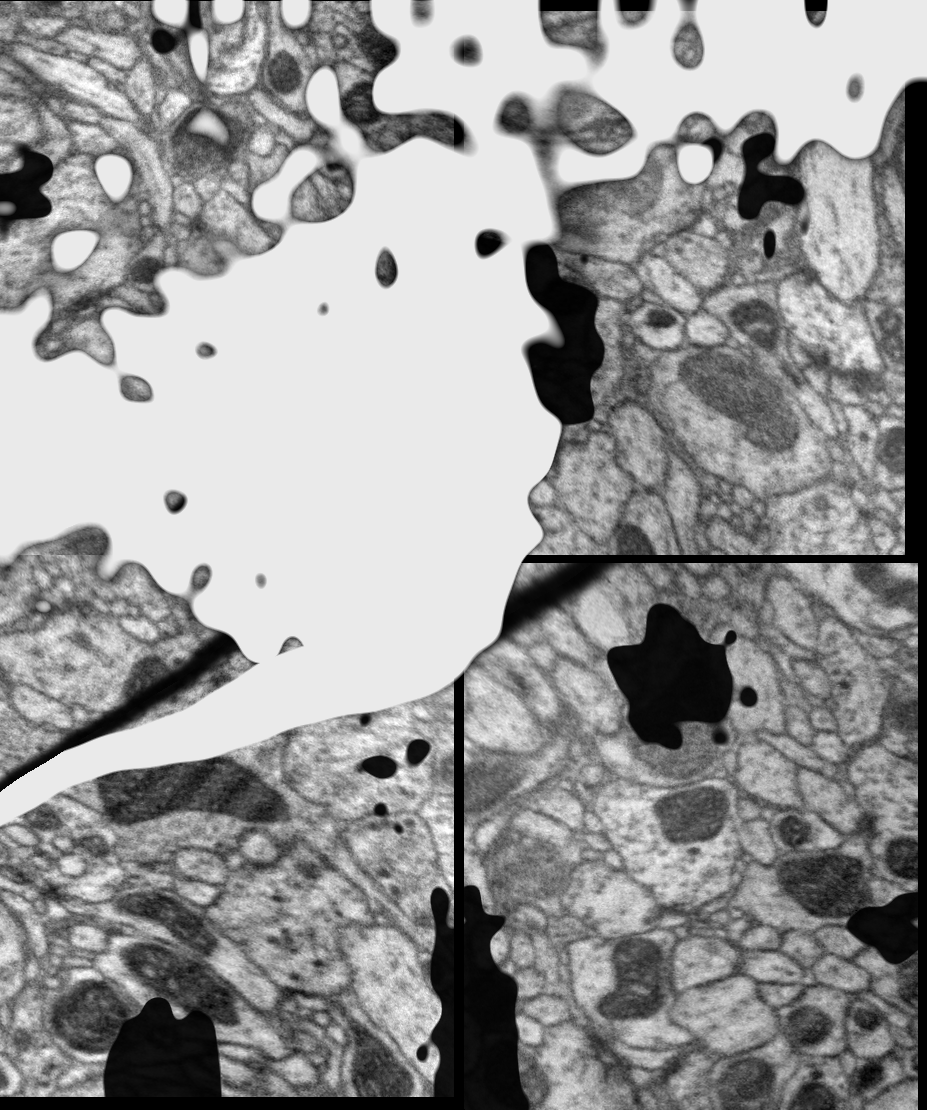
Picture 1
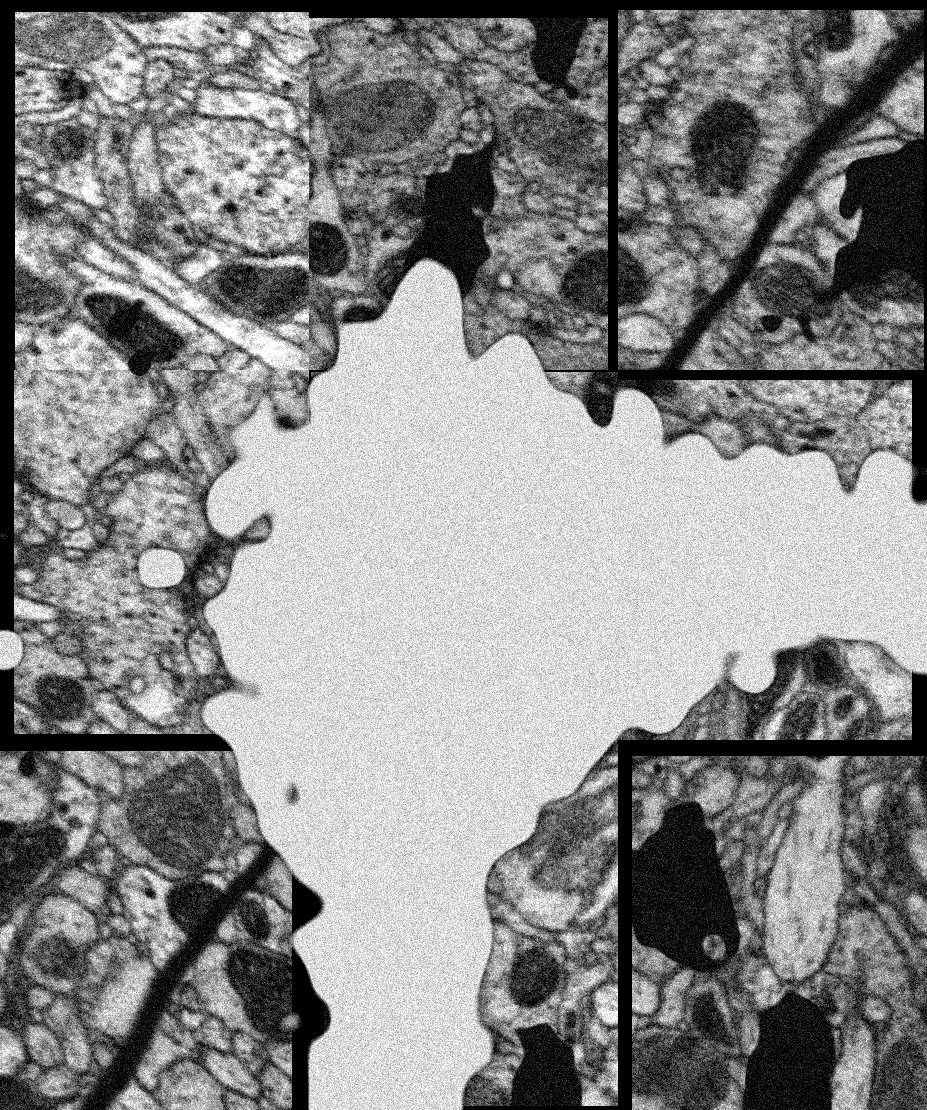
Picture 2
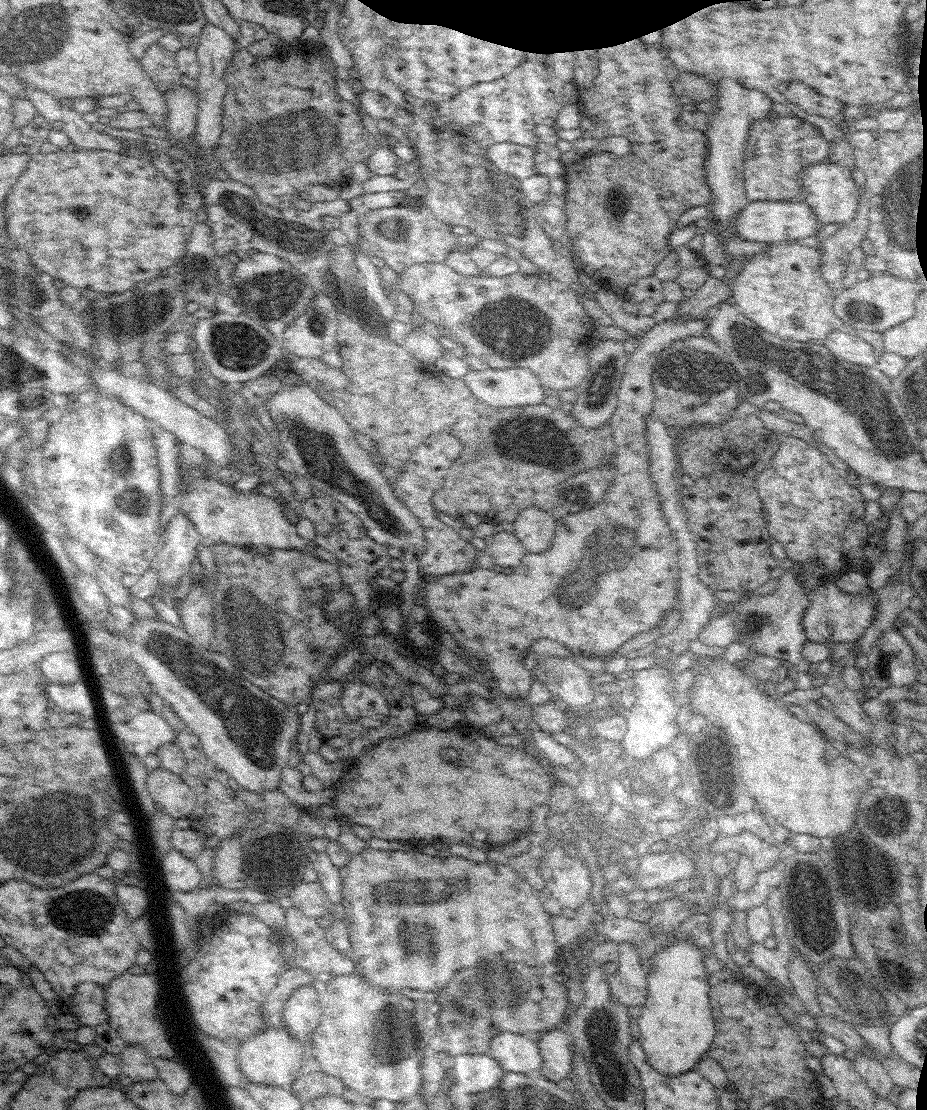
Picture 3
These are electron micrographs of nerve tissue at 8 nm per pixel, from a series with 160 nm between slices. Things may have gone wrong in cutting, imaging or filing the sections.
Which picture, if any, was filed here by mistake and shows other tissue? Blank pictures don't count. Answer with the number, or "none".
none

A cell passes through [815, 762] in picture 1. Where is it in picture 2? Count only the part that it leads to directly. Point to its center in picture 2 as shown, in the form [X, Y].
[251, 826]

